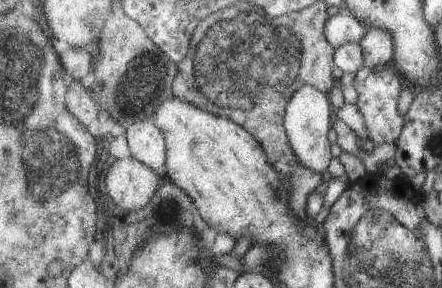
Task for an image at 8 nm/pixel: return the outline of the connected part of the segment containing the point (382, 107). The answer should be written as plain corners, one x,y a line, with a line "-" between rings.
392,64
380,69
364,67
355,75
353,86
359,95
357,108
365,121
368,139
374,145
390,142
396,144
400,138
406,126
406,118
398,112
398,98
404,86
408,85
407,81
408,78
402,76

